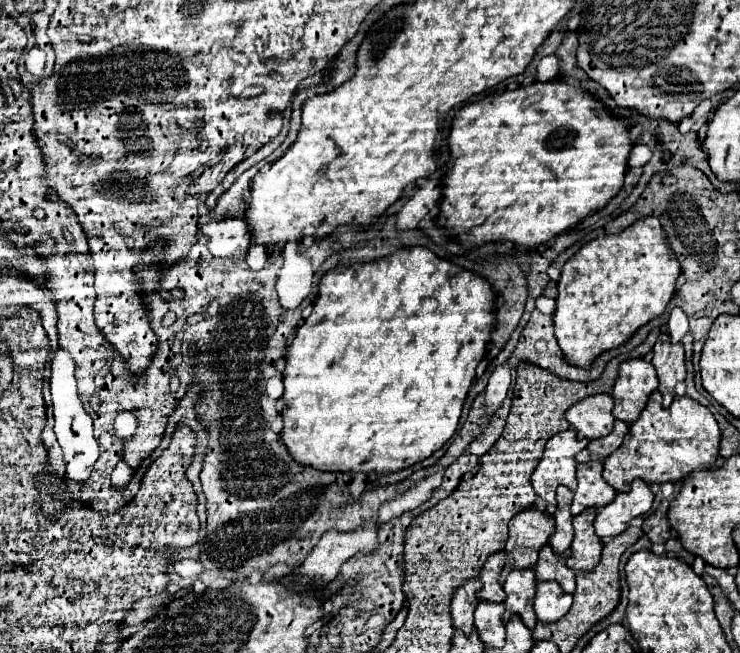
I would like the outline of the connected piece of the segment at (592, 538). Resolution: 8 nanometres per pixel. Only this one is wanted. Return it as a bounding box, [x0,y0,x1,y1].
[566,507,602,571]

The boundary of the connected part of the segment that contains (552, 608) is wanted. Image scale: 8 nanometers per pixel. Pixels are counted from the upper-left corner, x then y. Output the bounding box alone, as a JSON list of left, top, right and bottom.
[534,581,572,623]

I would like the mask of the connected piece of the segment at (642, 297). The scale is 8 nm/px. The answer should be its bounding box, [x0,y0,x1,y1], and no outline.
[554,217,680,369]

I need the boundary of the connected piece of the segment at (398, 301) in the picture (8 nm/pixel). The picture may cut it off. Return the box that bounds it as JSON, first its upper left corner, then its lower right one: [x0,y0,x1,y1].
[280,247,494,475]

